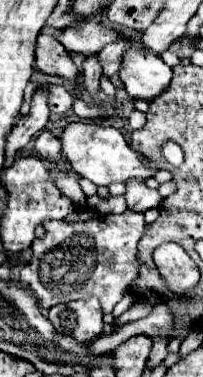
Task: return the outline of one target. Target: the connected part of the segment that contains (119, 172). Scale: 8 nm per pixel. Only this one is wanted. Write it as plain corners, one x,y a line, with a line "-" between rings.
83,120
67,122
67,126
61,132
61,144
63,154
71,162
73,170
97,186
107,186
111,182
125,182
127,178
145,180
159,170
153,162
149,162
149,168
145,168
145,164
139,160
139,154
129,148
123,134
113,126

